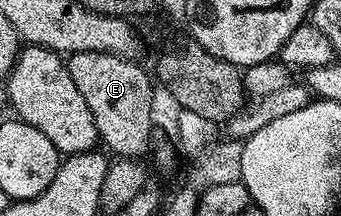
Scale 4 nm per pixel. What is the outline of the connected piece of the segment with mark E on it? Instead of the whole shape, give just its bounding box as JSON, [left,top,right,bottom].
[67,52,155,160]

